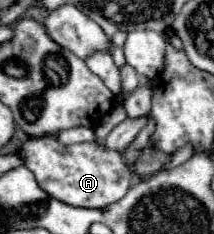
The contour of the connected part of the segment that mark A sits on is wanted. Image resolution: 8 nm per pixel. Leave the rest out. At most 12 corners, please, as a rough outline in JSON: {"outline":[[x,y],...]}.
{"outline":[[29,139],[19,153],[51,197],[103,209],[131,185],[101,143]]}

